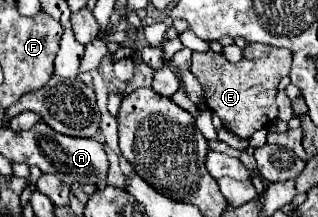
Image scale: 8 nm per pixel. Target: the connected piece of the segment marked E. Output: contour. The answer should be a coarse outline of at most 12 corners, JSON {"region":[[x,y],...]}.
{"region":[[252,43],[238,64],[194,52],[190,72],[224,128],[250,138],[276,114],[286,48]]}

